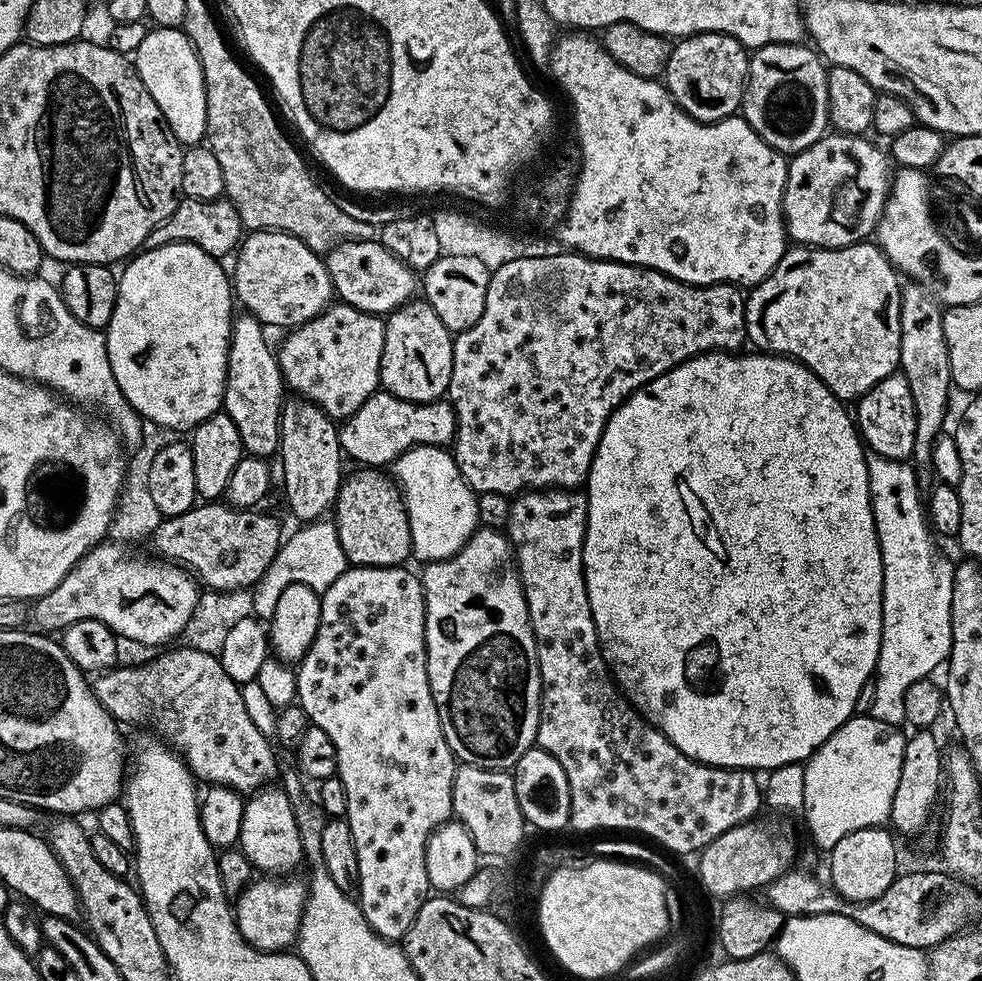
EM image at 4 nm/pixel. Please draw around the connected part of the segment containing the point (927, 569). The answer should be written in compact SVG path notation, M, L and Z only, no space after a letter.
M872 454L868 456L868 485L870 486L870 502L872 503L872 513L876 523L876 537L880 543L880 553L882 554L882 566L884 567L884 597L882 598L882 642L880 643L880 653L876 659L876 671L874 679L874 700L870 715L878 718L878 722L895 724L897 726L905 723L904 715L906 714L906 690L914 686L914 682L929 679L933 675L932 671L936 667L943 665L949 654L952 653L952 577L953 573L948 572L942 565L936 561L936 544L933 529L926 519L926 504L922 499L920 501L920 484L916 481L917 469L911 463L902 460L892 460L889 456Z

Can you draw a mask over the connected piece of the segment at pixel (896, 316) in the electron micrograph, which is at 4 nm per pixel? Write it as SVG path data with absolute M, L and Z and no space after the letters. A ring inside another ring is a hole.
M861 242L851 244L845 248L810 248L807 246L792 246L785 251L784 257L774 266L771 274L763 282L755 285L747 293L744 301L744 313L746 322L744 330L749 341L753 340L757 344L757 349L763 350L768 354L779 354L787 356L793 360L800 361L811 370L830 391L842 402L859 401L861 396L868 393L882 378L893 375L900 367L900 280L895 268L886 258L886 254L875 242Z

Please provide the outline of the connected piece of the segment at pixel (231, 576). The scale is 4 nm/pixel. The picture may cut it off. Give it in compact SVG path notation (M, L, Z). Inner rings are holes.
M204 502L186 510L186 514L164 518L156 532L150 537L150 544L161 552L159 555L165 561L183 566L189 573L198 577L201 585L209 589L218 592L251 589L260 578L265 576L269 566L274 562L276 553L280 551L282 543L279 522L264 512L256 511L260 510L237 508L224 502Z

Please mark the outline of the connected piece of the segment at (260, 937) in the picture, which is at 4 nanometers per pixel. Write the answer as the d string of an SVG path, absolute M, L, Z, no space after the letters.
M296 878L253 879L248 887L235 897L234 915L240 937L259 952L283 952L297 943L304 904L308 901L305 881Z

